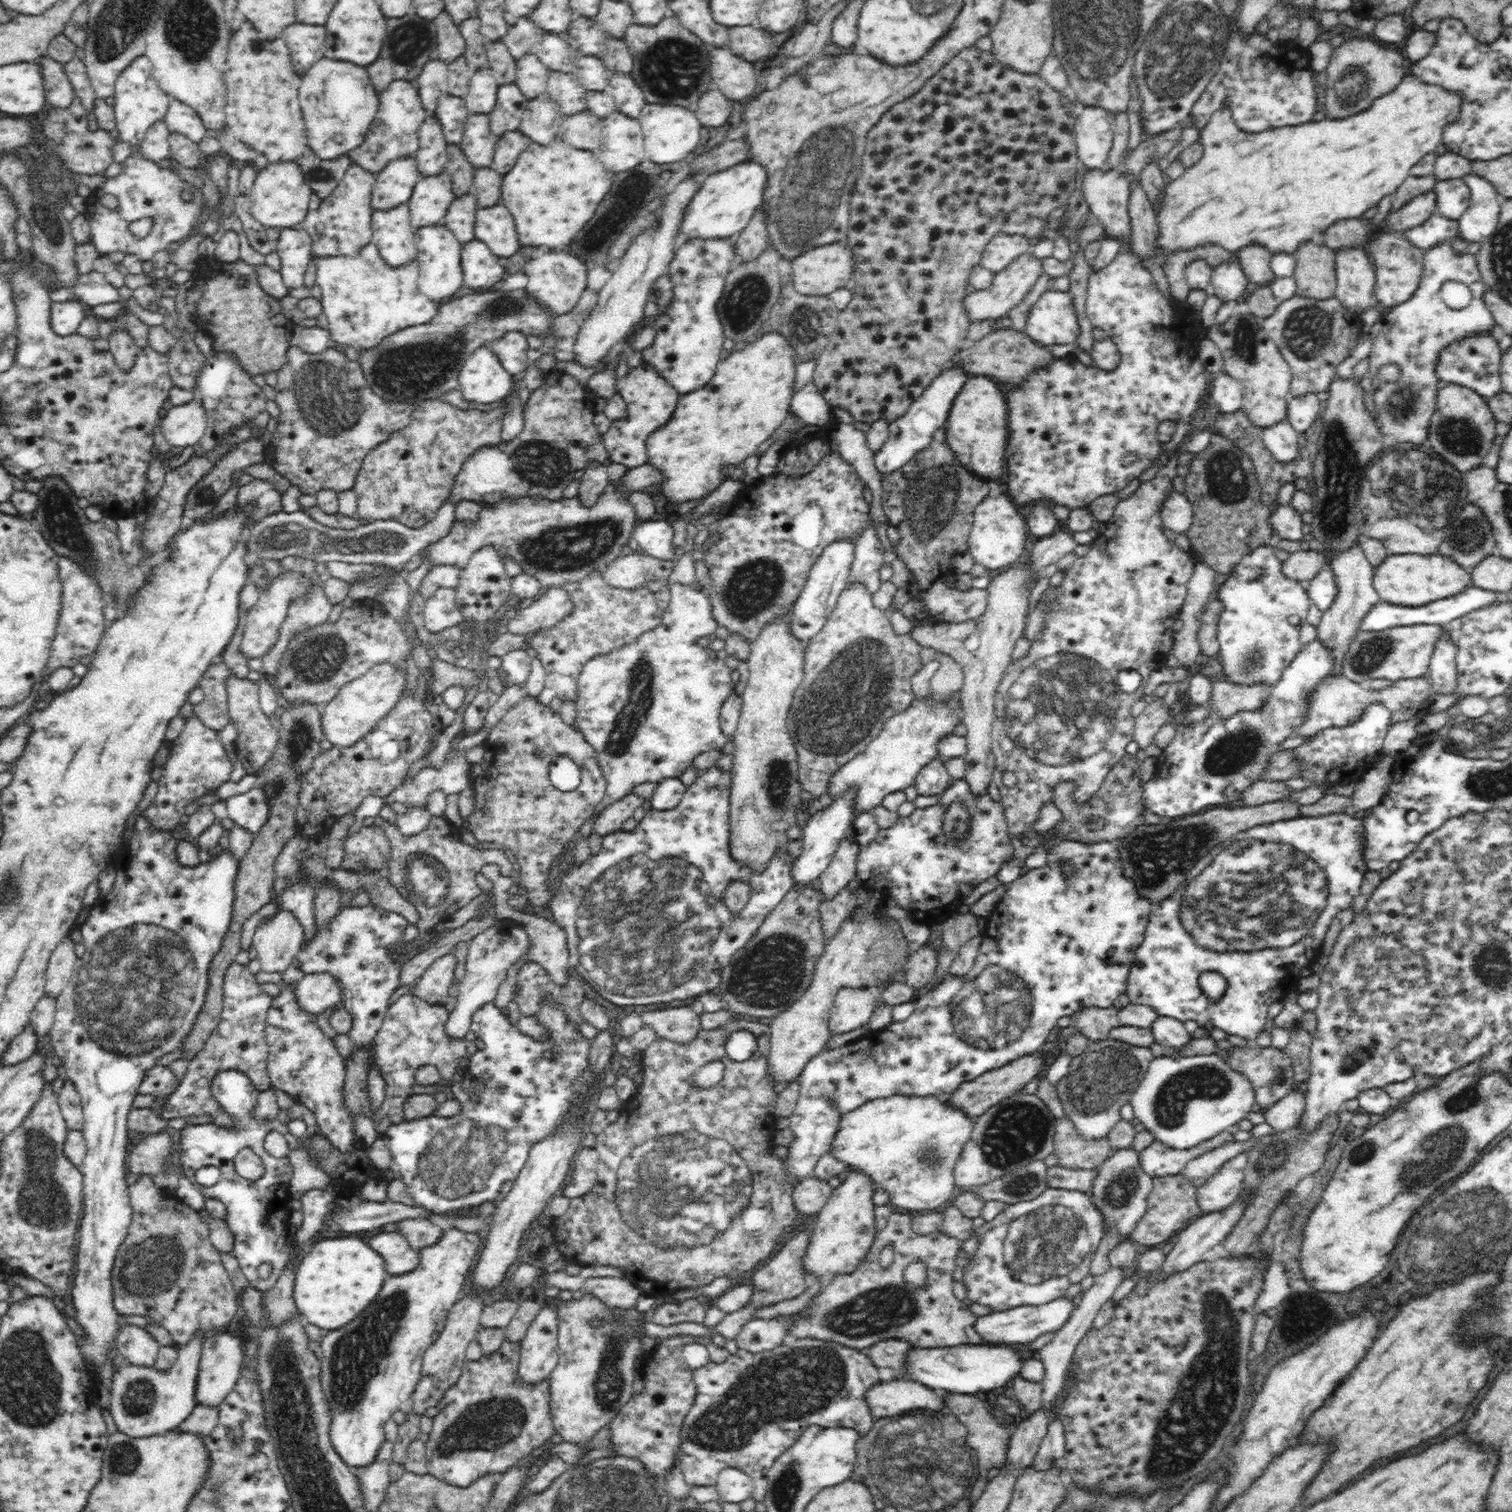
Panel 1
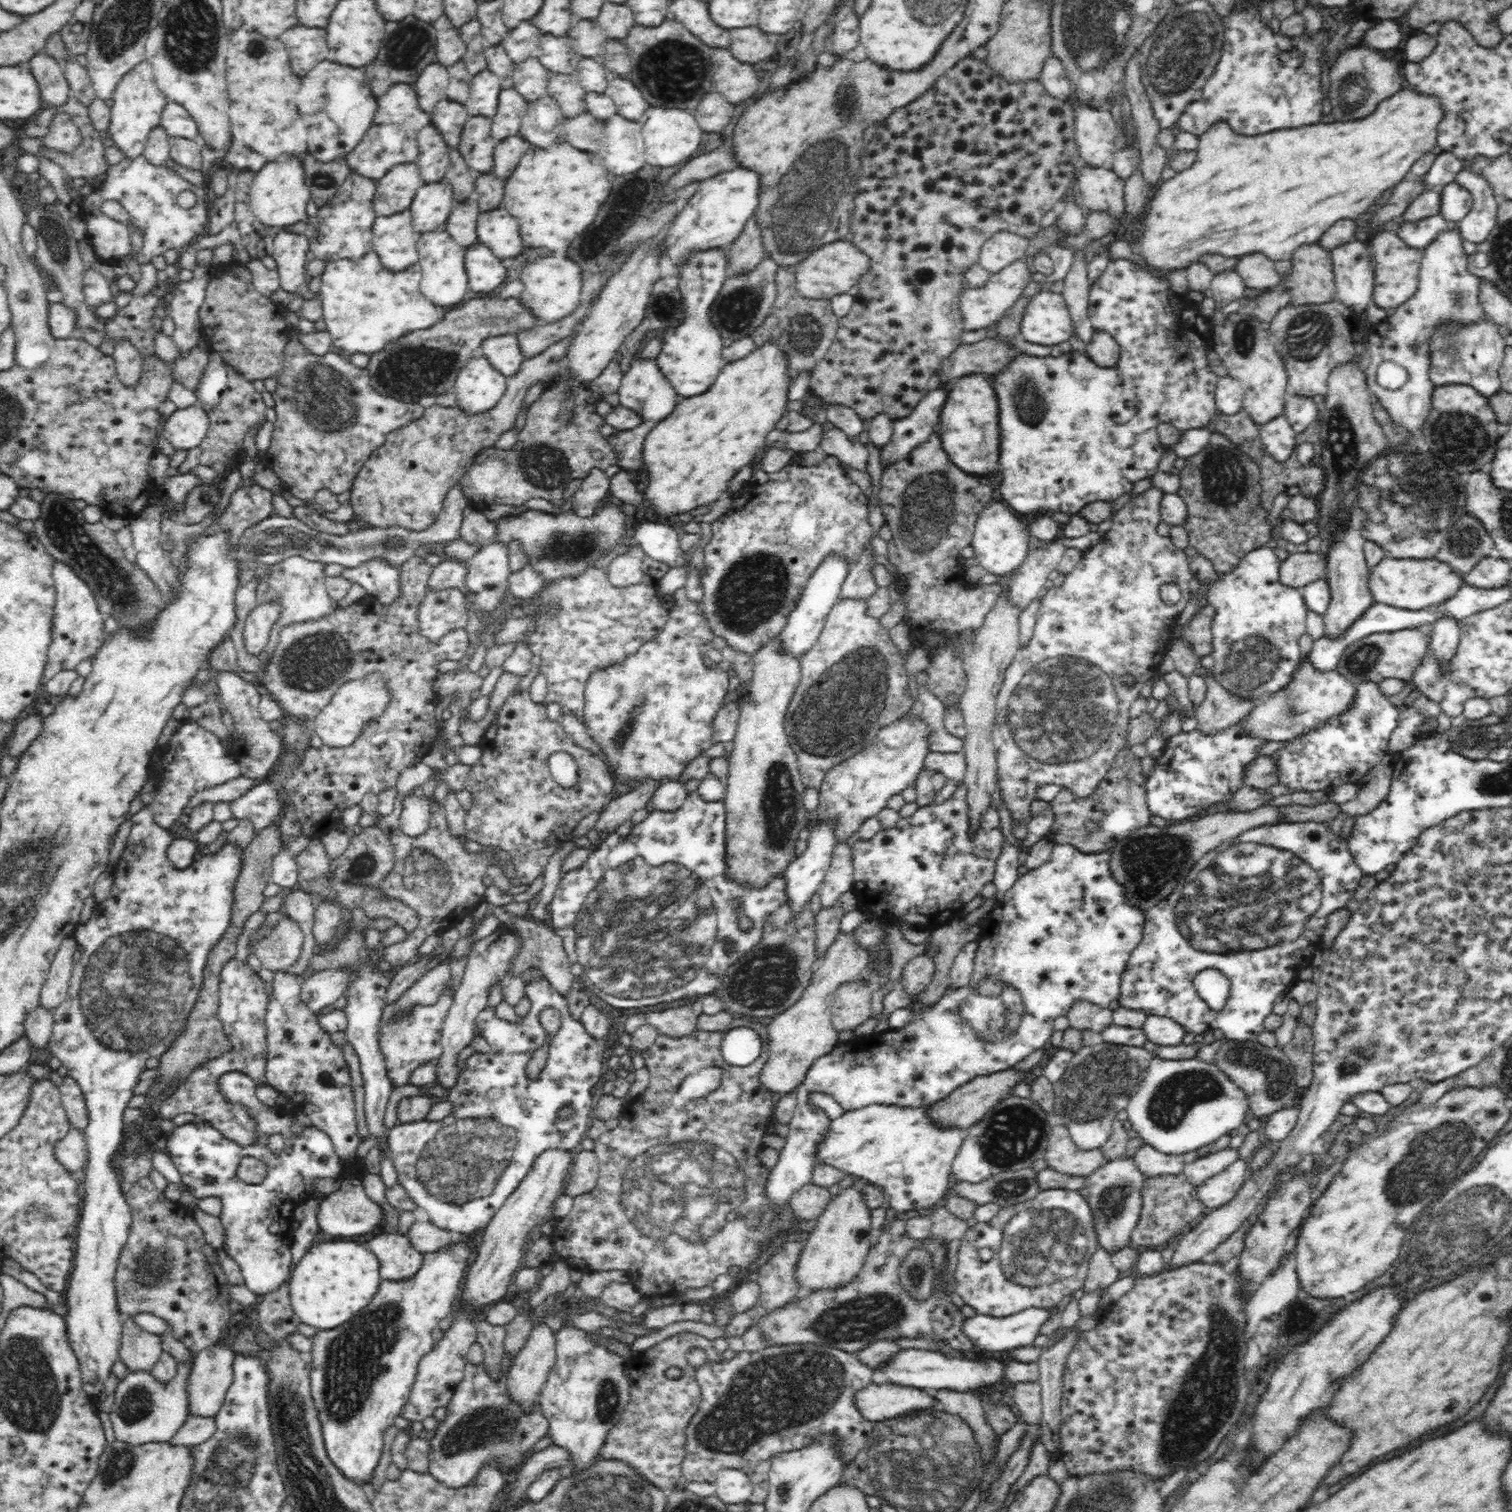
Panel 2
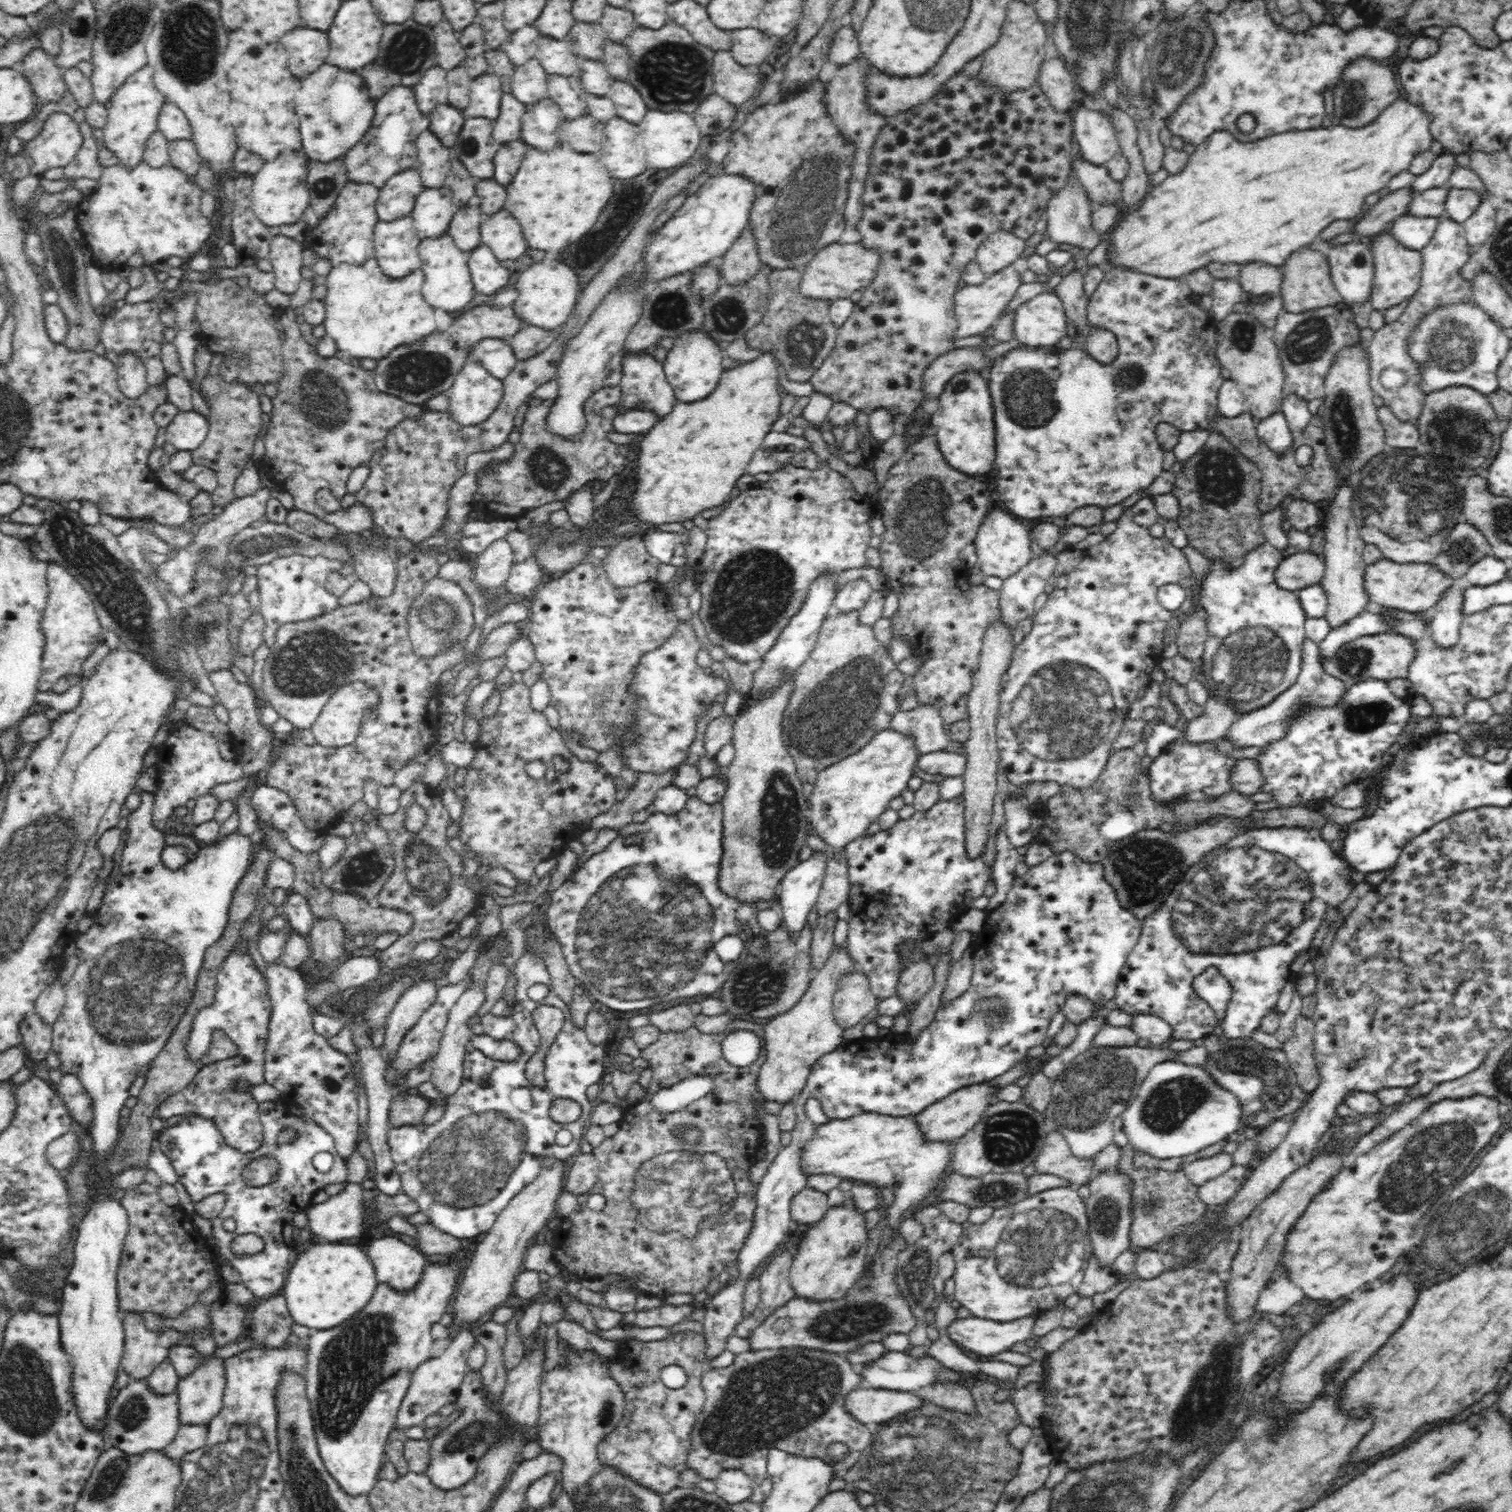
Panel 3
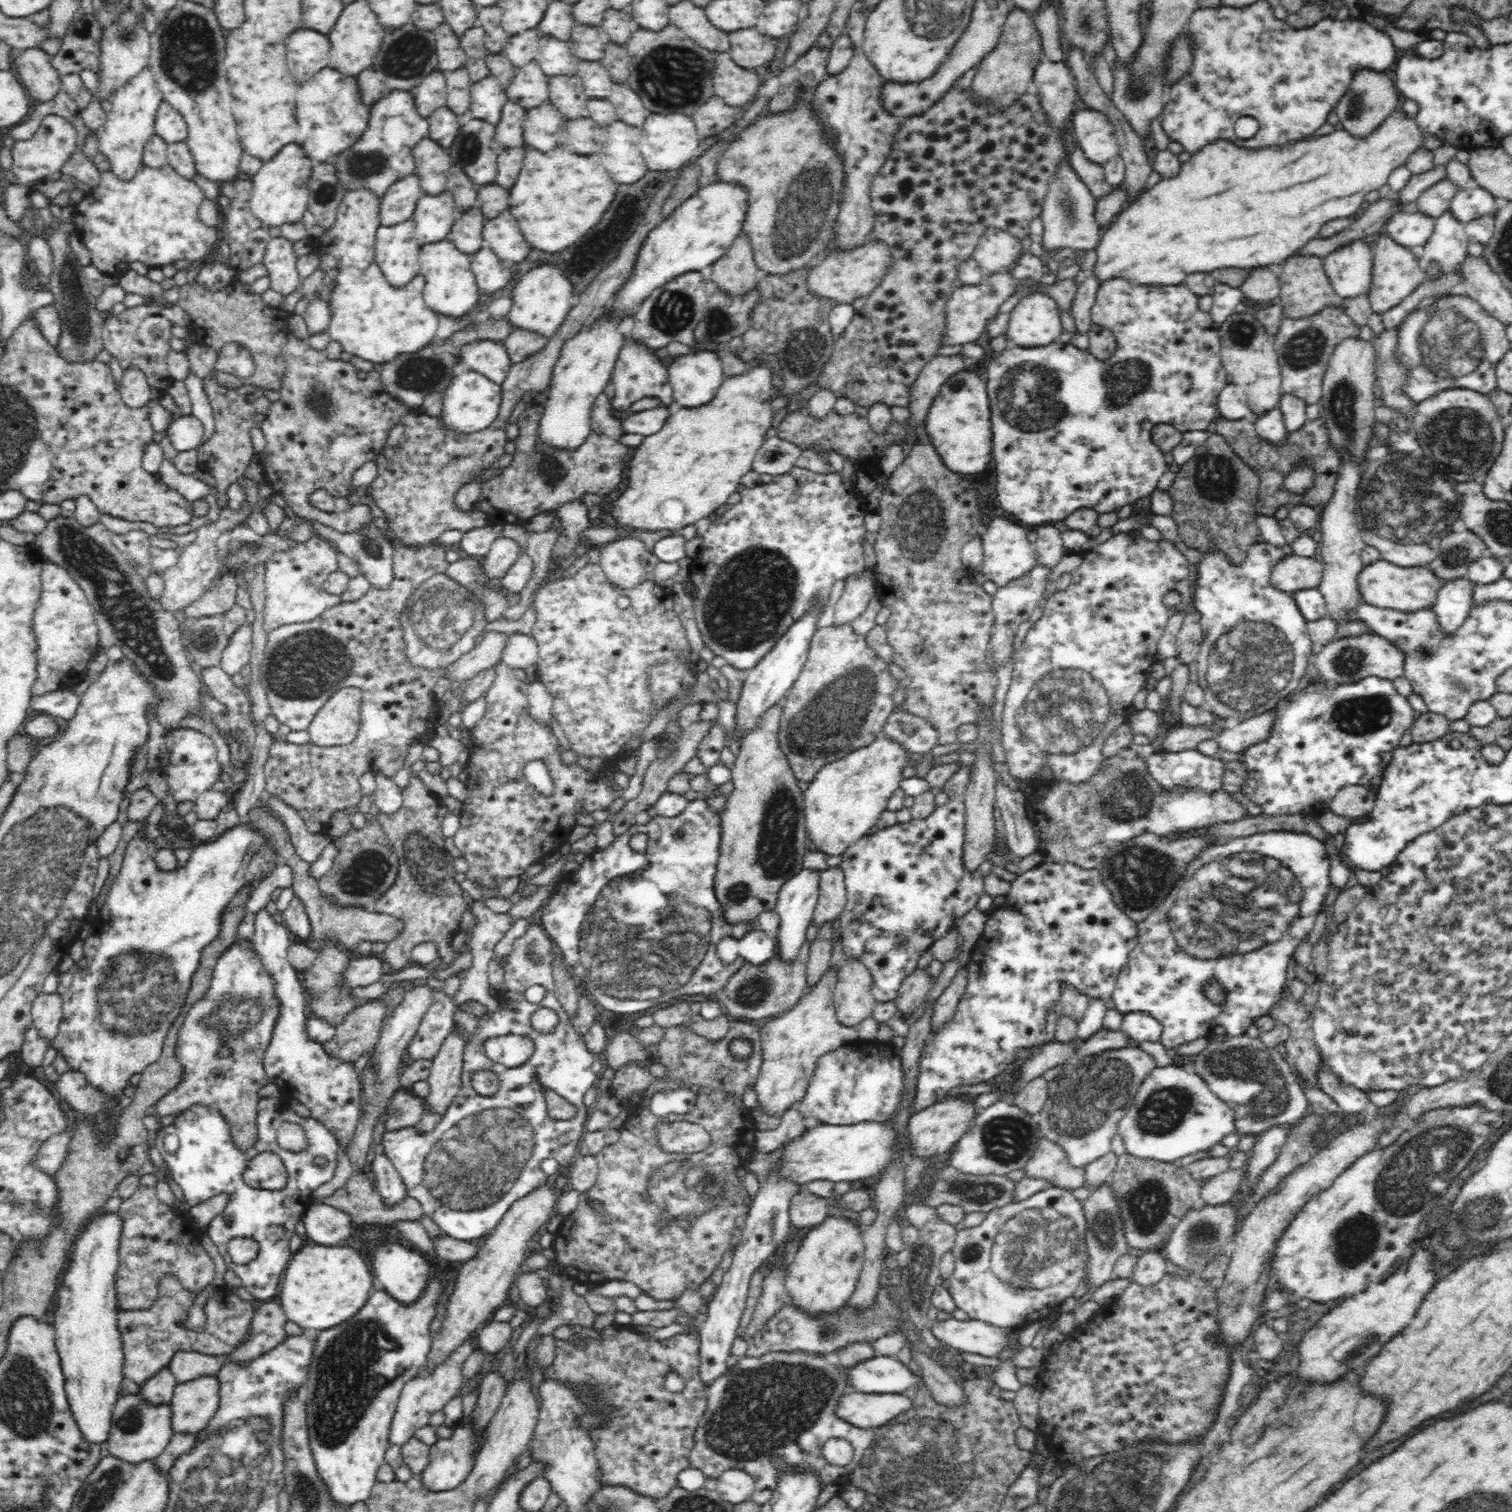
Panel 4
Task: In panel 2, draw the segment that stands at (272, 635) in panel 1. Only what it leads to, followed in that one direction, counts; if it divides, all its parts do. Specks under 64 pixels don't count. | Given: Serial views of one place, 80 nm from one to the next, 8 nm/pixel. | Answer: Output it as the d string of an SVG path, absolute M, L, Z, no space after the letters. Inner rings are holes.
M263 602L245 618L242 638L250 654L258 655L268 645L268 634L278 620L277 602Z

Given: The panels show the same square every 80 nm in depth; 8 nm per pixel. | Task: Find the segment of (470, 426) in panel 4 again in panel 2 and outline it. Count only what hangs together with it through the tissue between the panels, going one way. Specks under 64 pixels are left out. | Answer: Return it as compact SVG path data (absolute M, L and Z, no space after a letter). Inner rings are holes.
M484 355L468 359L456 377L451 391L457 399L457 406L467 416L474 418L488 410L494 409L506 391L506 376L494 370Z

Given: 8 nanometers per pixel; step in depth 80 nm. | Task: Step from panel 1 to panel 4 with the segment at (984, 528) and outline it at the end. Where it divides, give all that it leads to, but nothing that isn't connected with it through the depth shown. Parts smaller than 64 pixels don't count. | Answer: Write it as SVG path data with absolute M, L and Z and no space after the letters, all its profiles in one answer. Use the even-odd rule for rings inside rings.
M994 518L981 538L984 553L981 572L998 588L1006 586L1012 579L1020 578L1037 565L1036 551L1026 538L1026 530L1006 518Z

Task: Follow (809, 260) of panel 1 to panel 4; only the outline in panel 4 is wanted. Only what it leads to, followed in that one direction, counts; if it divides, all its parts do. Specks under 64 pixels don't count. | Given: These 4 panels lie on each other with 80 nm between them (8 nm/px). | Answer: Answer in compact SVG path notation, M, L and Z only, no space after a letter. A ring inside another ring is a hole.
M868 241L864 246L852 249L848 254L832 252L822 264L810 269L808 276L808 288L812 294L822 296L823 300L832 298L840 304L853 304L855 298L865 297L870 294L881 282L886 270L890 270L893 257L890 256L890 248L883 242Z

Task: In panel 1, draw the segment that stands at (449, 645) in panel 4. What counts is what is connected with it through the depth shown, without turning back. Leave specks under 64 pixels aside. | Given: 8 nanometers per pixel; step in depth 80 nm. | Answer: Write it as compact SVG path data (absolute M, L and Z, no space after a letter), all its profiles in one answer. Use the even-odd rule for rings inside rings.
M440 587L431 597L424 600L422 618L426 630L430 631L430 633L437 634L442 629L464 623L466 618L456 606L455 596L455 589Z

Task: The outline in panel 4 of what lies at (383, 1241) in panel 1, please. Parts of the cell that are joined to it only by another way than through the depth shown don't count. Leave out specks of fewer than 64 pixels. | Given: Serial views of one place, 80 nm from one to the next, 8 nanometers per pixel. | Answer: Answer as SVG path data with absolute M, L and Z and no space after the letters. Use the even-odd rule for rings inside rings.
M400 1244L378 1246L372 1256L374 1274L376 1274L377 1280L382 1282L382 1288L396 1301L402 1302L404 1306L416 1302L422 1296L422 1290L426 1288L427 1274L430 1274L426 1261L420 1256L420 1253L410 1252L408 1248L404 1248Z

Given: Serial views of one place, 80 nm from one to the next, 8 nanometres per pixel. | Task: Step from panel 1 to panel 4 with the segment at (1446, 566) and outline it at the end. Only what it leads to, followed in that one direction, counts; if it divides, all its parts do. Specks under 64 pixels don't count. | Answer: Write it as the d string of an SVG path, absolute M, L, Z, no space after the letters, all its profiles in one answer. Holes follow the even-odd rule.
M1382 559L1365 565L1358 574L1358 591L1364 603L1406 612L1416 612L1434 604L1442 584L1428 566L1401 567Z

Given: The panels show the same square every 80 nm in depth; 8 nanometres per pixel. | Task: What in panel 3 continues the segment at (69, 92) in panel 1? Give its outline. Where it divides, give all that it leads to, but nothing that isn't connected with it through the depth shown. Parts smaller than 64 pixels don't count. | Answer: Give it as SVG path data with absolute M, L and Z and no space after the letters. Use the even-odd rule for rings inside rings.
M33 49L21 61L20 65L22 66L22 71L25 72L26 78L30 79L30 86L38 101L43 103L58 102L62 98L62 94L67 91L62 78L63 70L56 66L53 57L44 52L43 49Z

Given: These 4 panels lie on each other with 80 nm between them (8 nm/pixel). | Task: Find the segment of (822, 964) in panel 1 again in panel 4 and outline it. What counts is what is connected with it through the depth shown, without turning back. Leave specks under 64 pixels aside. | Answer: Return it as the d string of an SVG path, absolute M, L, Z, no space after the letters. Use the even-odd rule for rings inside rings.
M825 972L792 1009L760 1023L762 1064L753 1085L762 1113L782 1116L783 1112L801 1101L806 1094L817 1060L823 1054L859 1038L858 1028L843 1026L837 1020L833 1003L835 985L836 972Z

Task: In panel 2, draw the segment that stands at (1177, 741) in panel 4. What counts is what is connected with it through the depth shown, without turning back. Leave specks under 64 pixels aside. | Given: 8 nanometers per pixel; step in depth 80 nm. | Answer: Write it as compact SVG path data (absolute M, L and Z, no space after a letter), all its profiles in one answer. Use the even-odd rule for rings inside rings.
M1214 678L1206 680L1206 696L1195 706L1193 714L1196 719L1196 729L1202 734L1221 733L1230 725L1241 721L1252 708L1254 701L1241 700L1216 684Z

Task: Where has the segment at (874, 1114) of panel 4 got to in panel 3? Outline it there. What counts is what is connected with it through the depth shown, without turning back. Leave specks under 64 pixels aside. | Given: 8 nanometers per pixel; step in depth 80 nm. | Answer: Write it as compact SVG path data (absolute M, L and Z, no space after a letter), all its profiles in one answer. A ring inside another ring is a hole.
M1070 852L1055 854L1026 874L1015 878L1006 901L988 913L982 932L972 943L973 974L970 988L952 1002L939 1008L934 1022L916 1035L914 1042L905 1033L888 1038L861 1037L848 1040L848 1044L821 1056L814 1063L803 1091L790 1102L797 1114L797 1123L791 1132L791 1144L780 1150L774 1162L767 1168L756 1194L756 1212L752 1228L745 1238L736 1258L737 1276L730 1276L719 1292L711 1294L704 1305L702 1324L705 1338L705 1364L717 1359L727 1350L727 1339L735 1334L742 1323L744 1291L756 1267L776 1254L794 1225L789 1213L791 1200L806 1187L806 1174L801 1169L801 1150L817 1130L820 1120L846 1120L864 1113L879 1115L914 1116L930 1104L938 1102L955 1090L979 1082L988 1082L1008 1072L1010 1068L1026 1060L1026 1052L1034 1046L1042 1046L1048 1038L1046 1030L1054 1014L1062 1012L1068 994L1081 994L1094 1004L1103 1006L1116 994L1121 968L1124 968L1130 952L1138 943L1142 921L1123 908L1114 888L1104 879L1100 864L1086 864ZM809 1098L819 1102L817 1117L809 1119L804 1106Z

